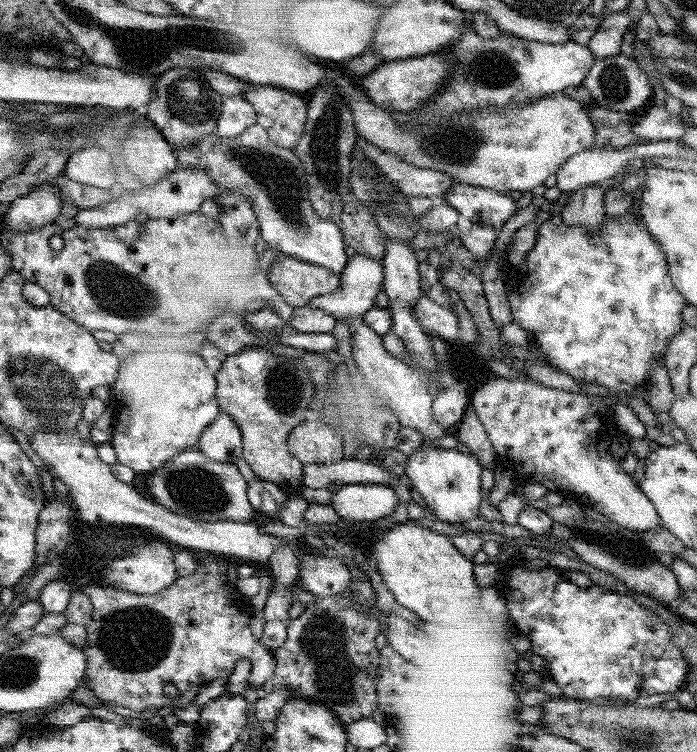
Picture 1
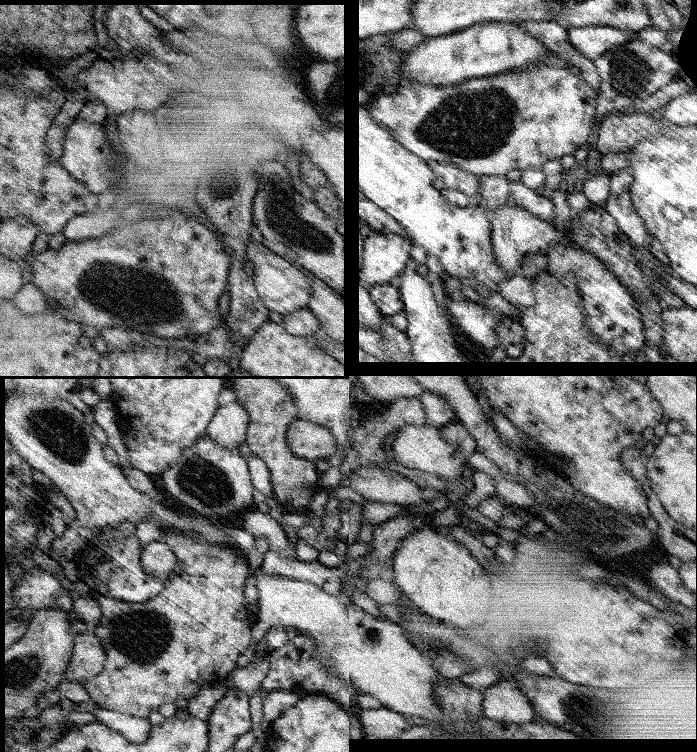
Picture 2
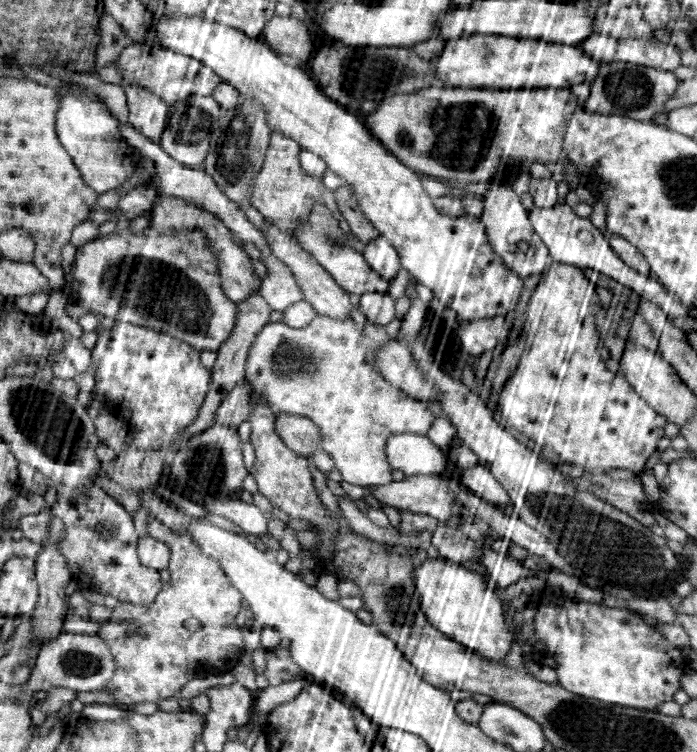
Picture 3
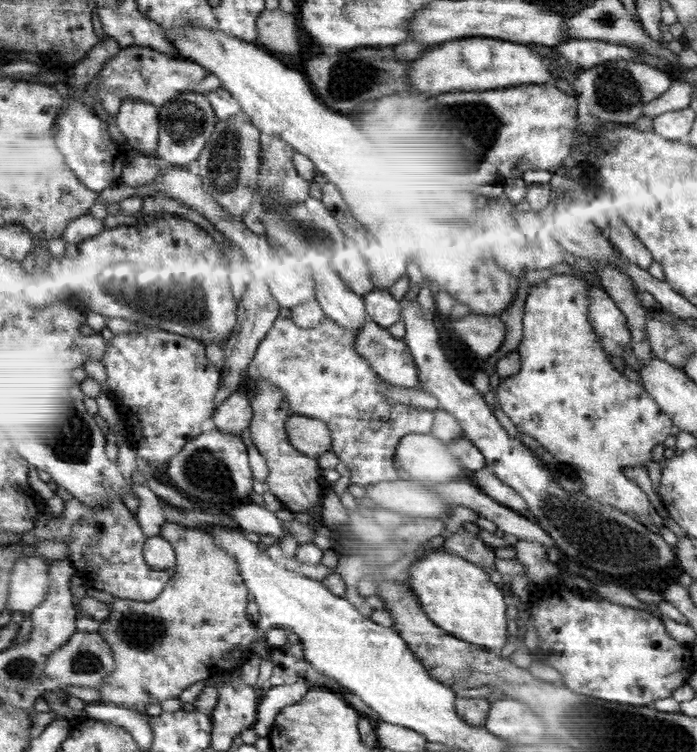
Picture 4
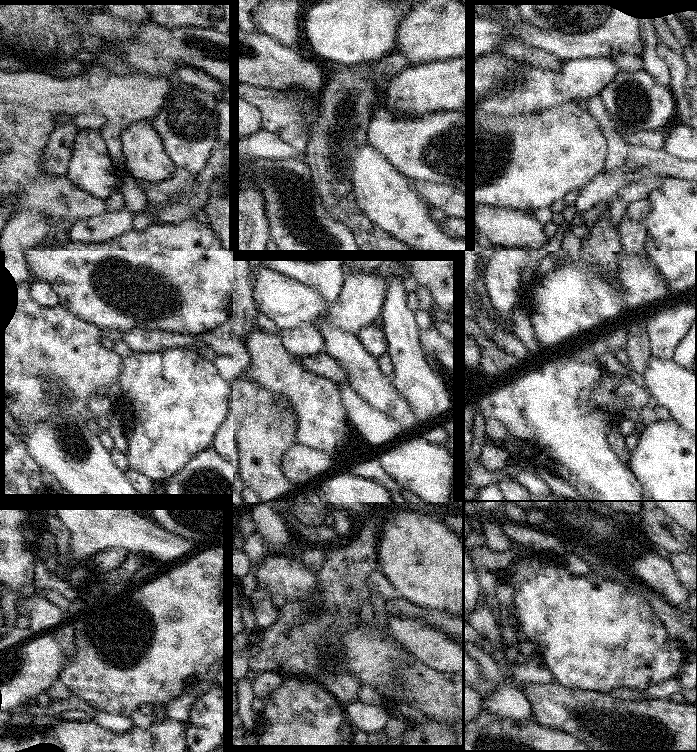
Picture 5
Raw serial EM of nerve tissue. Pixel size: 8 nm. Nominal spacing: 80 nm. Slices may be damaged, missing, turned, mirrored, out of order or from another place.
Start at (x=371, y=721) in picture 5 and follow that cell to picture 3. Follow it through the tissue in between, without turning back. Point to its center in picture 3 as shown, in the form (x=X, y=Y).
(x=411, y=747)

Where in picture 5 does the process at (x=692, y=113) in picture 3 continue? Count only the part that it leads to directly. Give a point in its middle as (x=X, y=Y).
(x=683, y=143)

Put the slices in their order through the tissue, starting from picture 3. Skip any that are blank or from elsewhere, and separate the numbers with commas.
3, 4, 2, 5, 1

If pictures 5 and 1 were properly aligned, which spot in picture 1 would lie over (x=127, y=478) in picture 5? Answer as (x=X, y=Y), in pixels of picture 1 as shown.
(x=115, y=470)

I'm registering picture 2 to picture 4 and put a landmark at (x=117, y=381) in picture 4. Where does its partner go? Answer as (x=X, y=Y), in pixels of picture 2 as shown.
(x=115, y=384)

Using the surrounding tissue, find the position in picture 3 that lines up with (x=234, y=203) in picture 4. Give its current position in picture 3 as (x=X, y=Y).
(x=240, y=202)

